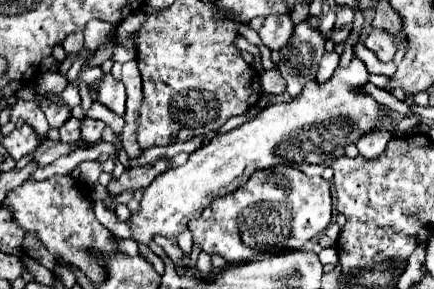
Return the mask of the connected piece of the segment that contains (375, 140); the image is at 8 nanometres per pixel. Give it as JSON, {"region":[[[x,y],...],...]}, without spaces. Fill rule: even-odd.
{"region":[[[376,130],[376,132],[364,134],[356,146],[364,158],[376,158],[378,154],[384,152],[390,138],[392,134],[388,130]]]}

